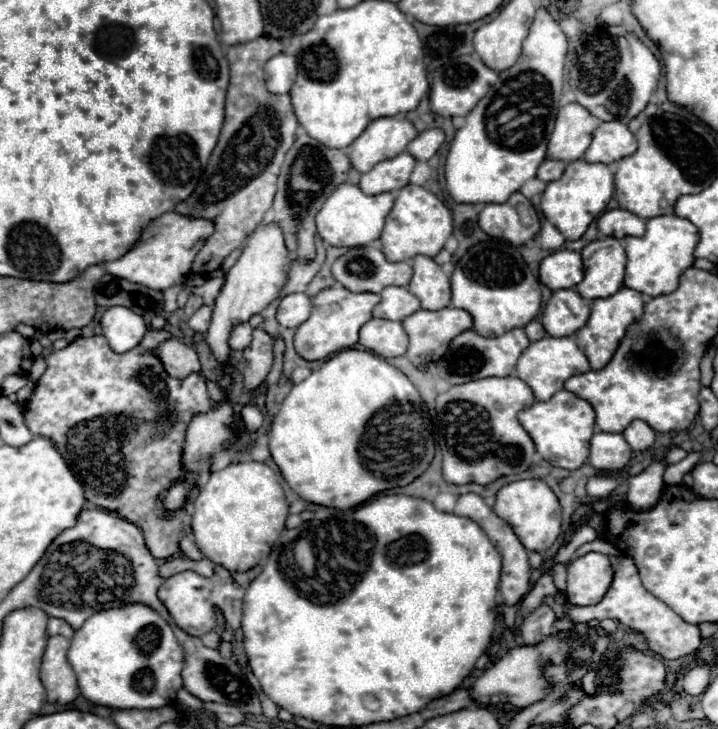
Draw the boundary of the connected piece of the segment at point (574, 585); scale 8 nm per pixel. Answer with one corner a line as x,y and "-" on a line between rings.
590,552
568,566
566,596
576,606
598,604
612,584
614,568
604,554

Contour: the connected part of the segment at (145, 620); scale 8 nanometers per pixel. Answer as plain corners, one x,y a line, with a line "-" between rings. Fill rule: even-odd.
124,604
120,608
110,608
92,614
80,630
76,630
68,662
76,672
80,692
92,704
102,704
108,708
160,708
176,700
176,692
182,688
182,666
184,652
172,632
172,626
146,604

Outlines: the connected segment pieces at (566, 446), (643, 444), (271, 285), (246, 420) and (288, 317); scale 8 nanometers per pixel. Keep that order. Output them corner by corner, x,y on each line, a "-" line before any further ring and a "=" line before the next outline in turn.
562,388
550,400
534,402
530,408
524,408
518,414
518,420
546,462
566,470
576,470
588,460
588,444
594,434
594,408
576,394
=
632,420
632,424
628,424
628,428
622,434
634,450
650,448
656,438
656,432
644,420
=
276,222
258,224
256,230
248,236
240,258
226,274
224,288
214,302
214,312
212,312
210,328
206,332
206,342
220,364
228,362
228,356
230,356
228,336
230,336
232,328
240,322
248,322
250,316
262,312
274,298
280,296
280,290
284,288
284,284
288,280
290,264
292,264
292,256
286,248
284,232
282,232
280,224
276,224
=
244,406
242,410
240,410
240,420
242,420
242,424
246,426
246,430
248,432
254,432
254,430
258,430
260,426
262,426
262,420
264,420
264,414
258,410
258,408
254,408
254,406
=
288,294
280,300
276,320
286,328
298,328
308,320
312,312
312,300
306,294

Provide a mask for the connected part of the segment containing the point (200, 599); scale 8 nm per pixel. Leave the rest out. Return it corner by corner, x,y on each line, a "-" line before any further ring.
180,572
180,574
164,580
158,596
178,628
182,628
190,636
202,636
216,626
216,608
208,600
210,590
212,590
212,586
210,586
208,578
202,578
196,572

